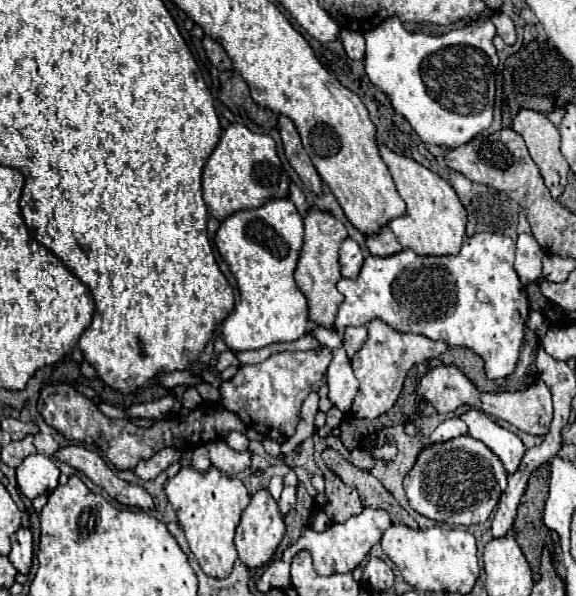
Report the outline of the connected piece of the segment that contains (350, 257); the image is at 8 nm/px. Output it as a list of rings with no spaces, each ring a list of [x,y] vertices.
[[[351,238],[343,240],[341,250],[339,250],[339,264],[341,264],[343,278],[357,278],[361,264],[363,264],[363,254],[355,240],[351,240]]]

